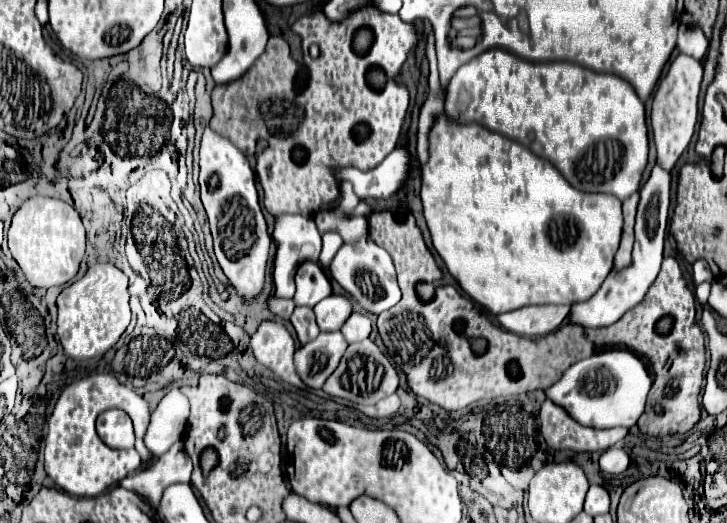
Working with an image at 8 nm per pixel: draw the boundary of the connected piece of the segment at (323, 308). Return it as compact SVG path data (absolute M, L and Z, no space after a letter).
M328 296L322 302L314 306L316 312L316 322L322 332L334 332L340 330L342 324L348 320L352 314L352 302L346 296Z

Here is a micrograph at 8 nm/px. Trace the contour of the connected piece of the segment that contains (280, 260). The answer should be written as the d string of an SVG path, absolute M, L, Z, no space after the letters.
M284 214L276 218L274 226L274 240L278 242L278 252L274 258L274 294L276 298L292 298L294 296L294 272L298 262L304 260L318 260L322 250L322 234L316 228L314 218L306 218L300 214Z

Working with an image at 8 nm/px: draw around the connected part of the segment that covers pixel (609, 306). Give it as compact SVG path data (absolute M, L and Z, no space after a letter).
M660 164L654 166L648 182L640 190L640 202L638 202L638 212L636 212L636 242L632 250L632 264L618 270L610 272L600 290L586 302L574 304L570 312L570 322L580 324L584 328L600 328L600 326L610 326L616 320L622 318L624 312L640 304L656 280L662 264L662 250L664 250L664 236L666 236L666 226L668 226L668 210L670 210L670 184L672 184L672 174L664 170Z

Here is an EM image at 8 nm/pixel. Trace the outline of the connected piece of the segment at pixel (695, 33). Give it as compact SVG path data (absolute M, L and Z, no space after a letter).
M682 24L680 32L678 32L678 50L692 58L702 60L708 50L708 40L700 28L690 28L690 26Z

